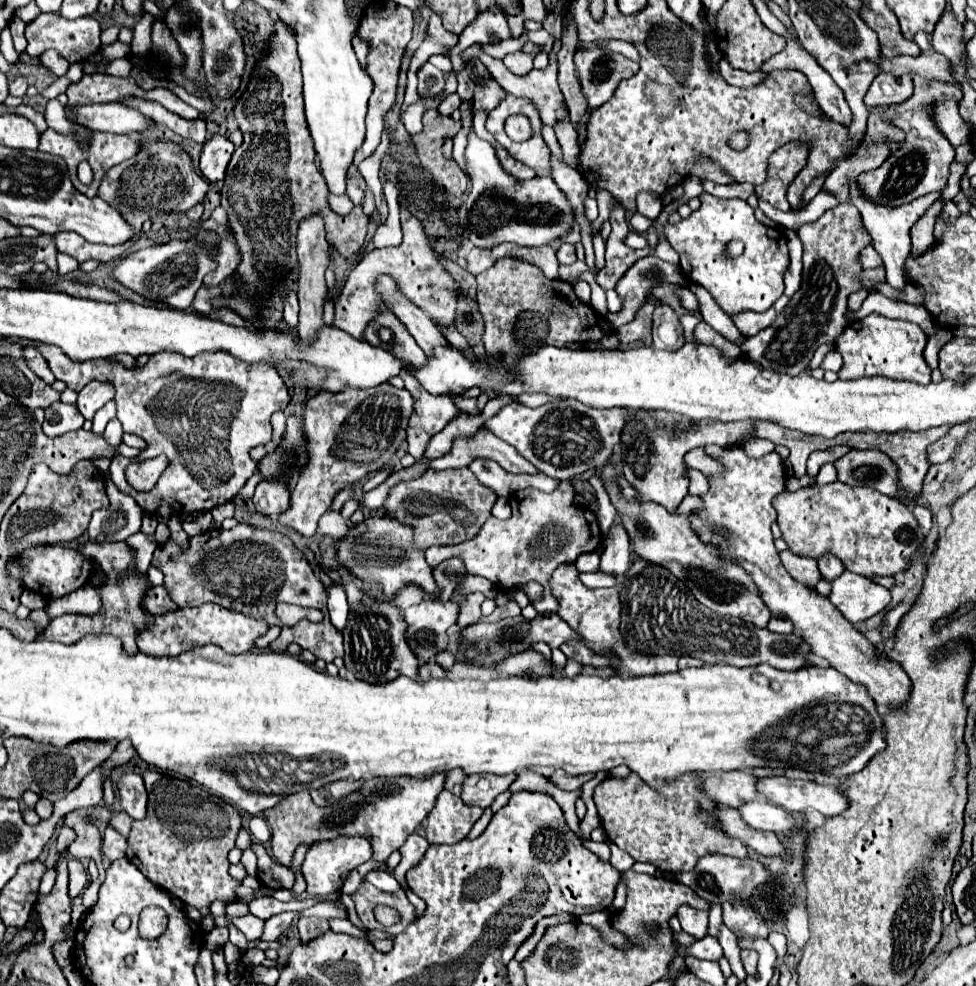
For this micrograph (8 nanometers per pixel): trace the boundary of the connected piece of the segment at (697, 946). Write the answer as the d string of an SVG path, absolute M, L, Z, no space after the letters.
M704 936L702 940L696 940L692 946L674 946L678 956L700 956L704 960L720 960L722 948L714 936Z

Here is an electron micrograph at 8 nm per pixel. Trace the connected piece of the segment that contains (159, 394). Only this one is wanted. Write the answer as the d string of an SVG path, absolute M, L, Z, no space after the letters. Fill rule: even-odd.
M4 338L10 344L20 344L22 348L26 346L34 346L44 360L48 362L50 370L54 372L56 380L62 380L70 390L80 392L80 388L84 388L86 384L92 380L106 380L114 386L116 394L114 394L114 402L116 402L116 418L122 422L124 432L128 434L136 434L146 442L146 448L136 456L140 460L146 458L154 458L154 456L168 456L170 458L170 466L164 470L164 474L158 478L156 486L150 492L138 492L134 488L130 488L130 484L124 478L124 468L132 462L132 458L122 458L122 456L114 456L112 464L110 464L110 476L112 482L126 494L130 494L138 506L142 510L148 512L156 512L156 508L160 506L160 500L166 500L174 514L182 514L182 512L208 512L224 502L230 502L236 492L244 486L244 482L248 480L248 476L252 476L252 472L256 470L258 462L250 458L250 450L258 444L268 444L272 438L272 426L270 426L270 416L276 410L284 410L290 402L290 394L288 388L282 380L282 376L274 370L268 368L266 364L244 364L240 360L236 360L234 356L228 356L224 352L214 352L214 354L200 354L192 360L188 360L186 356L176 356L176 354L160 354L160 356L152 356L148 360L148 364L152 364L152 372L156 372L156 378L164 378L164 380L156 380L160 382L160 388L156 388L154 378L150 382L140 382L140 372L128 370L120 364L110 364L108 360L92 360L88 364L72 364L62 352L58 352L58 348L52 348L50 344L40 344L34 340L24 340L24 338ZM166 376L184 376L184 380L212 380L212 390L210 386L204 390L198 388L192 382L192 388L186 384L186 388L182 384L170 384Z

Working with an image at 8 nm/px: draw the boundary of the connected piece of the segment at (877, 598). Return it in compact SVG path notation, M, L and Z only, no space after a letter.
M842 572L832 580L832 590L828 600L842 612L842 616L856 624L868 620L890 604L890 590L874 584L866 576Z

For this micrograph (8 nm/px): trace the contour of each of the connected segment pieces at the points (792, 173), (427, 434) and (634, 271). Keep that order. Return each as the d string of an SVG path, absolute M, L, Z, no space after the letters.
M794 140L778 148L768 160L768 178L764 184L756 186L756 196L770 202L774 208L788 212L791 210L786 200L786 190L794 182L796 174L806 166L810 146Z
M402 376L402 380L406 384L406 390L414 398L414 412L406 426L408 452L416 460L420 460L426 450L428 440L436 432L444 430L444 426L452 422L460 414L460 410L452 404L448 396L432 396L424 392L424 388L420 388L420 384L412 380L412 376Z
M654 254L640 258L616 284L616 292L624 302L622 312L618 314L610 314L606 316L606 322L612 328L620 328L622 324L628 324L636 310L644 304L648 292L652 286L658 286L662 282L670 282L670 284L682 284L688 286L688 280L684 278L684 274L680 272L678 266L668 264L668 262L660 262L656 260Z

